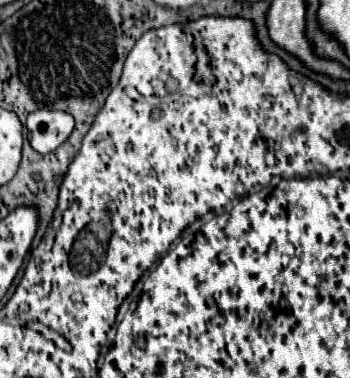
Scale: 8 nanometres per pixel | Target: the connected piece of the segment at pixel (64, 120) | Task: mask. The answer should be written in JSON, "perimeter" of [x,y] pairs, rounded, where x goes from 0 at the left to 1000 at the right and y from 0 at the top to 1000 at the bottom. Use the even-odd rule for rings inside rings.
{"perimeter":[[[106,288],[77,310],[83,378],[106,405],[146,405],[191,373],[214,341],[214,315],[163,288]]]}

